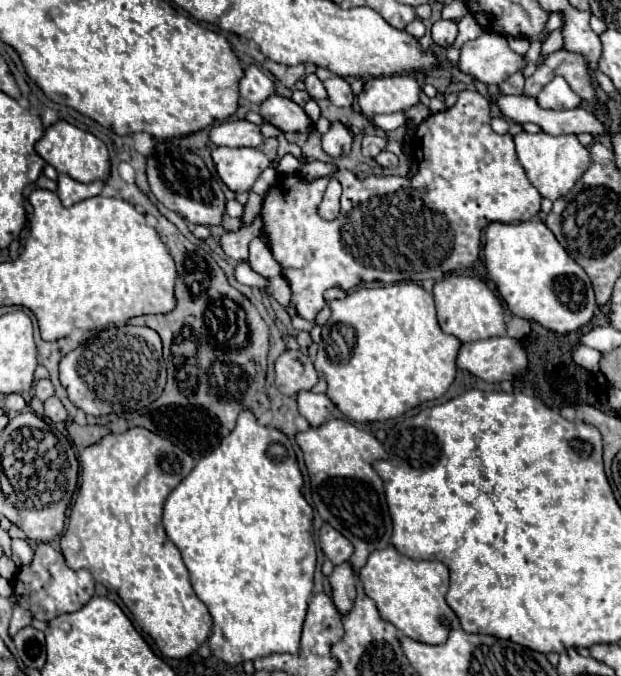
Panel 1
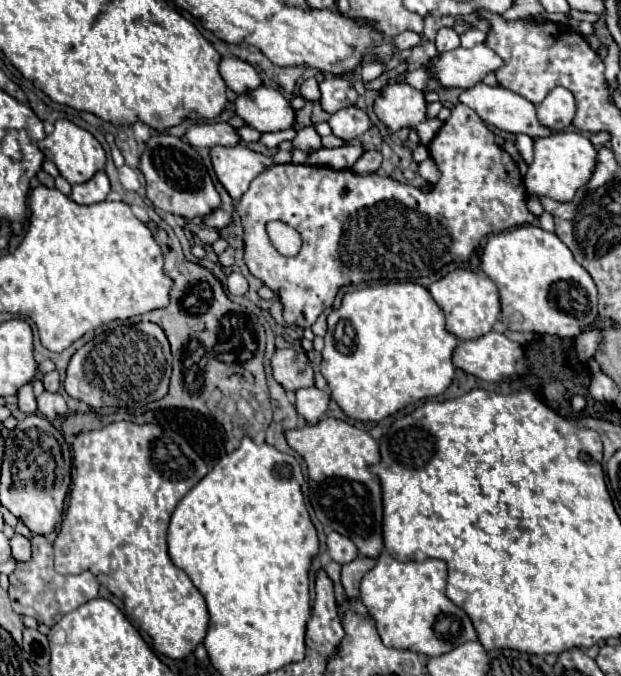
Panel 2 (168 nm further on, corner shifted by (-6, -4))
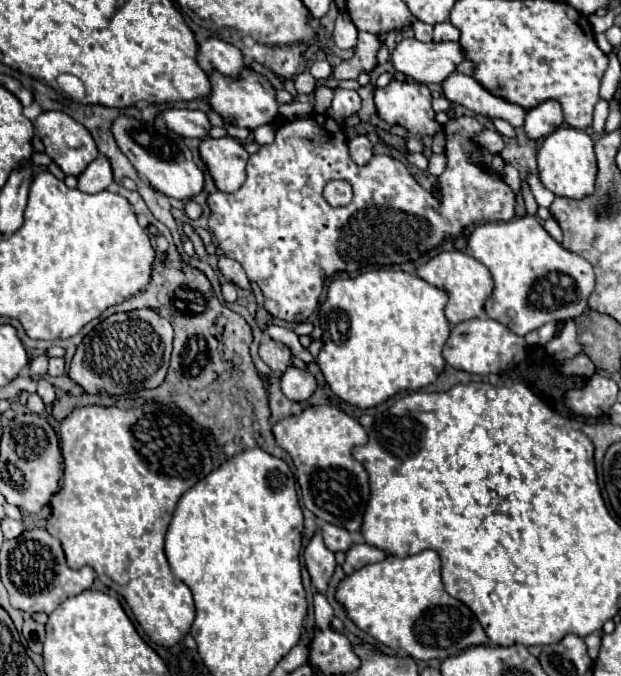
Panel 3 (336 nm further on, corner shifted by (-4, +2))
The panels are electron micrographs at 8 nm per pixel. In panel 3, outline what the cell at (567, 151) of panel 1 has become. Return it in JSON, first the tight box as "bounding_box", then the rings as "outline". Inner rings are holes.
{"bounding_box":[538,128,596,198],"outline":[[[558,128],[550,136],[544,138],[538,150],[538,176],[542,184],[554,192],[556,196],[566,198],[584,198],[594,194],[596,184],[596,156],[594,156],[594,142],[584,130],[576,128]]]}

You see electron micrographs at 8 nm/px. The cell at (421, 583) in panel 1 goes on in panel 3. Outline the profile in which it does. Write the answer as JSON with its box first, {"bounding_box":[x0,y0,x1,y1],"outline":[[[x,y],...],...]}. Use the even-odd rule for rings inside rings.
{"bounding_box":[334,550,488,660],"outline":[[[434,550],[406,558],[390,554],[382,562],[368,564],[346,576],[334,596],[360,630],[392,650],[406,652],[414,660],[446,660],[470,646],[488,644],[488,636],[472,610],[444,590],[440,558]]]}

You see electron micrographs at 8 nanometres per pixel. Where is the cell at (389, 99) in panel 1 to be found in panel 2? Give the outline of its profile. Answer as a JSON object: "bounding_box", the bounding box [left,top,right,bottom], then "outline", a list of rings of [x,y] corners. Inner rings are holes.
{"bounding_box":[374,80,442,146],"outline":[[[392,80],[380,90],[380,96],[374,102],[374,112],[380,122],[384,122],[392,132],[414,126],[424,146],[428,146],[428,142],[442,126],[438,118],[426,118],[424,94],[398,80]]]}

